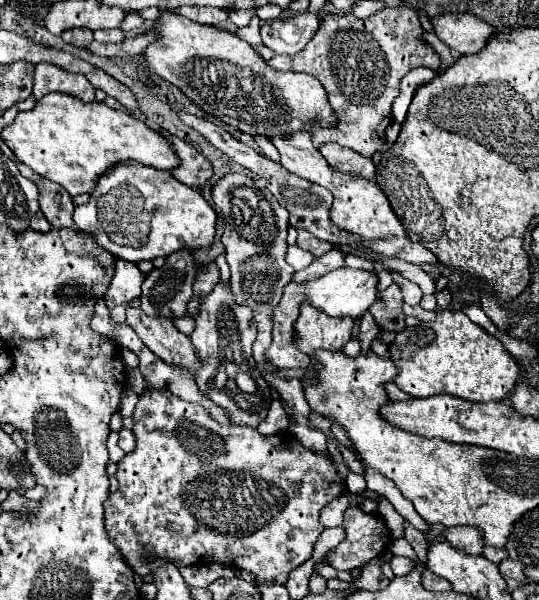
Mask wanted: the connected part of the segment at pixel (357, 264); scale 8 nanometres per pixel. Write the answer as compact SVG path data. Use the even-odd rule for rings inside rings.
M348 254L348 256L345 257L345 264L350 268L364 269L368 271L373 270L372 260L363 255Z

